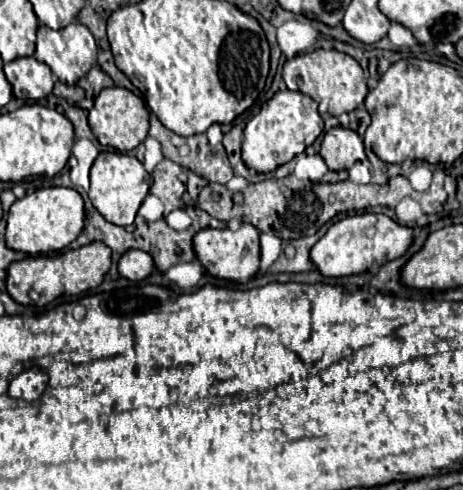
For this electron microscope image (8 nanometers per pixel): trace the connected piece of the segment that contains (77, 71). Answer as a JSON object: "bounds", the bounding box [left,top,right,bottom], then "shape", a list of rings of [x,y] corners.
{"bounds":[35,22,97,84],"shape":[[[73,22],[73,24],[65,26],[65,28],[61,28],[61,30],[51,30],[47,26],[39,26],[35,58],[39,62],[45,62],[61,82],[75,84],[95,64],[95,60],[97,60],[97,44],[95,44],[93,34],[89,32],[89,28],[79,24],[79,22]]]}

